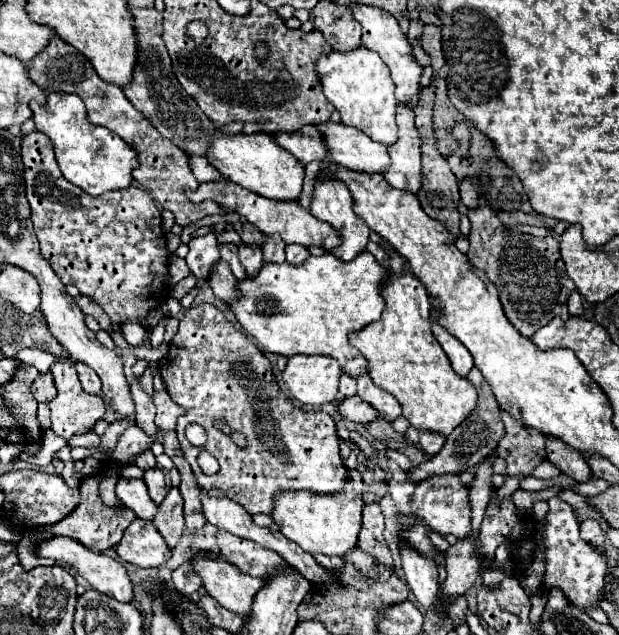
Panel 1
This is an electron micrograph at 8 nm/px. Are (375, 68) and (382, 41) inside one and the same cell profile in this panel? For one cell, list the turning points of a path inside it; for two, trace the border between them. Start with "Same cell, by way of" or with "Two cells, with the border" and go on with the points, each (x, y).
Two cells, with the border (361, 47), (376, 52), (388, 65), (392, 80), (396, 85), (395, 97), (397, 105)

